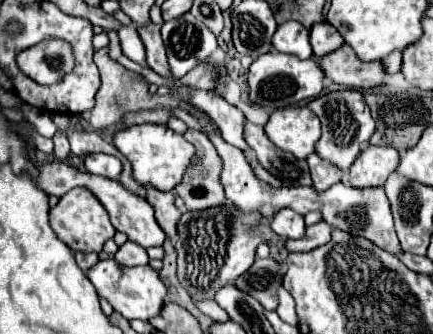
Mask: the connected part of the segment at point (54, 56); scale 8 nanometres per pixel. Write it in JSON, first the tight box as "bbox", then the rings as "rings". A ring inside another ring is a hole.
{"bbox":[17,38,75,86],"rings":[[[49,38],[19,52],[17,66],[35,82],[51,86],[61,82],[63,74],[75,68],[75,56],[67,42]]]}

